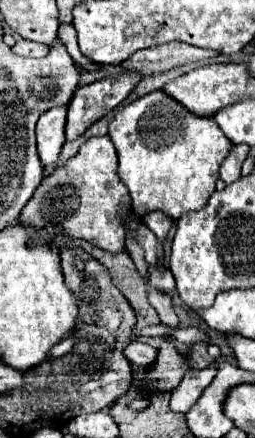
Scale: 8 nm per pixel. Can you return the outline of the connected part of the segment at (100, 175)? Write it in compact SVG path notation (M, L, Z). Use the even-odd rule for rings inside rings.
M105 135L87 139L75 157L45 177L35 195L23 207L19 221L37 227L41 241L45 243L49 243L55 235L65 233L69 237L87 239L105 251L117 253L123 249L125 241L125 215L131 215L129 193L117 177L117 153L111 139ZM51 225L61 229L45 229Z

